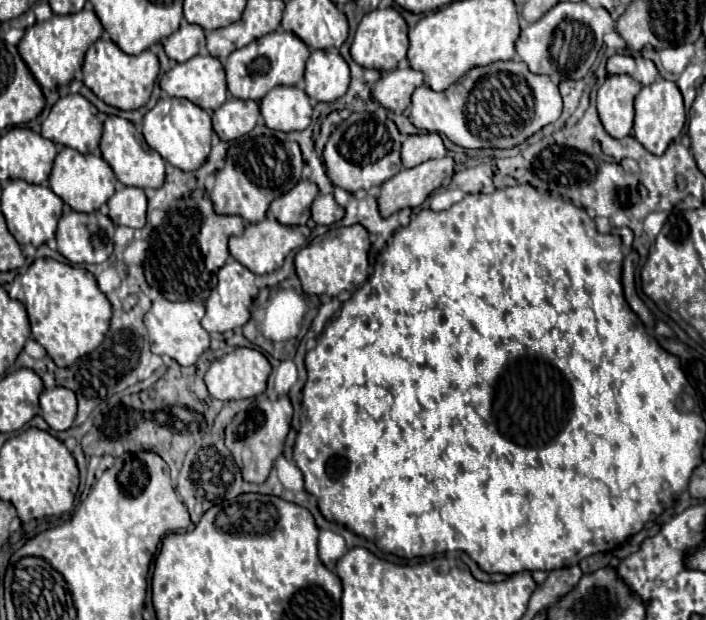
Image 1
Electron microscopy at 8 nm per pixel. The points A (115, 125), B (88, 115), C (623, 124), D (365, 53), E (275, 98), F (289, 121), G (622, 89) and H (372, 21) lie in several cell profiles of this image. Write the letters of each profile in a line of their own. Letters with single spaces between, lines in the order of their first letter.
A
B
C G
D H
E F

